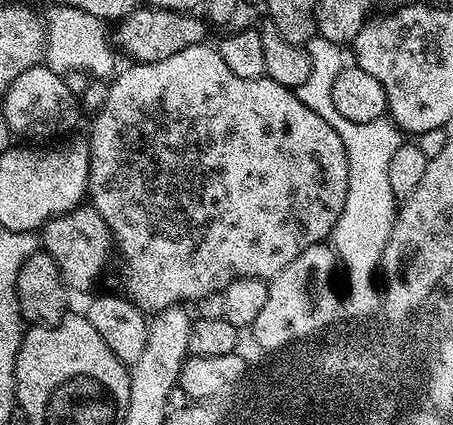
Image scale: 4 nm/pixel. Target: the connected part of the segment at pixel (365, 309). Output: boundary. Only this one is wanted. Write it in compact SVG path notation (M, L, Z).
M319 34L311 36L306 47L310 58L310 74L306 77L306 82L302 82L302 86L298 86L294 91L303 104L310 106L310 110L314 110L314 114L318 114L318 118L322 118L324 121L330 122L330 126L334 126L338 138L342 138L342 146L346 146L346 154L348 155L346 206L334 226L330 243L336 249L339 263L342 265L343 275L344 272L348 275L346 308L348 304L350 311L357 312L360 316L368 316L372 311L375 310L376 312L381 307L381 293L378 291L378 269L381 254L386 246L398 209L398 202L393 196L387 171L390 170L390 158L398 151L398 146L402 143L402 133L388 118L381 118L365 124L350 122L350 118L342 118L342 114L338 114L338 109L334 106L332 86L334 78L346 66L346 60L344 60L345 49L341 45L330 42L330 38L322 38Z

